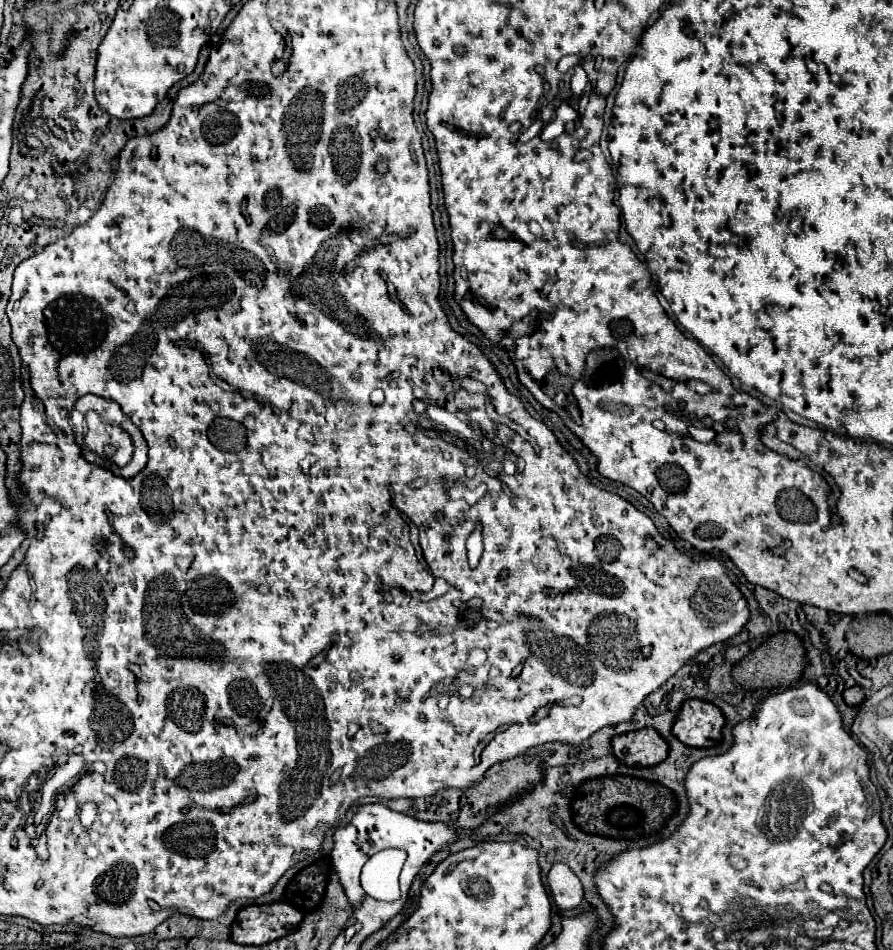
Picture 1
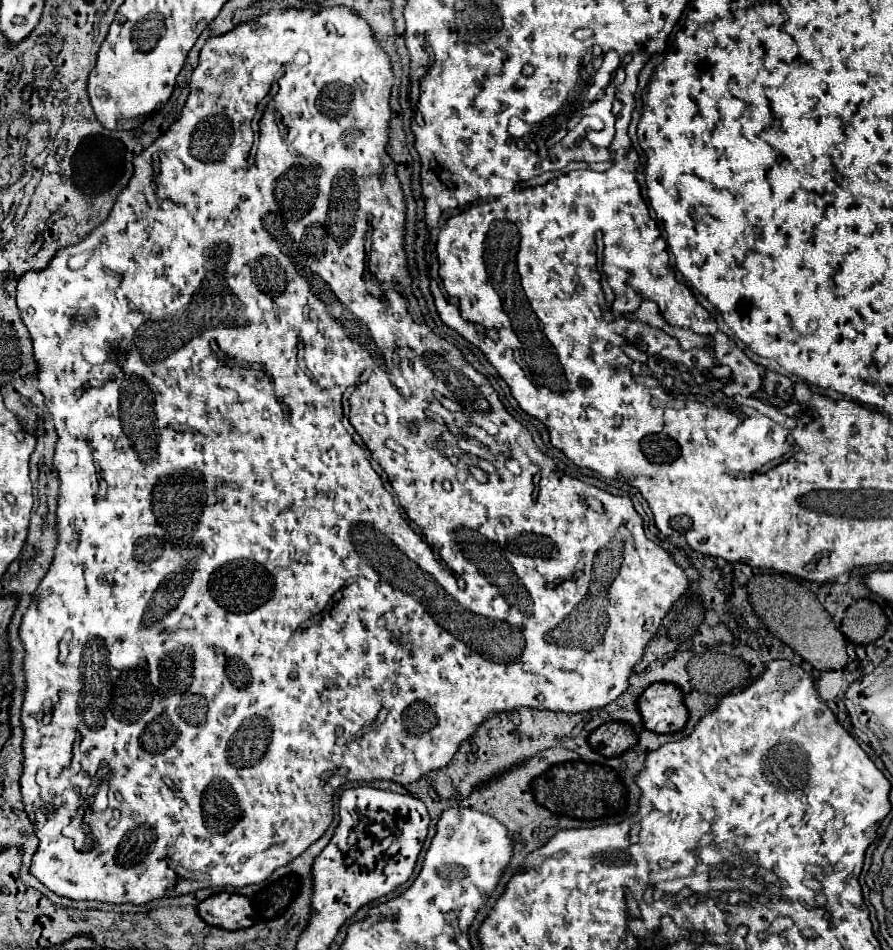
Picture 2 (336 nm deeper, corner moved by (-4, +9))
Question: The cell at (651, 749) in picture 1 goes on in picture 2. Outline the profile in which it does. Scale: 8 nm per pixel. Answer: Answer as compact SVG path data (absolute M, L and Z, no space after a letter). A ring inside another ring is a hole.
M604 723L588 735L590 747L604 757L618 757L638 743L638 735L626 723Z

